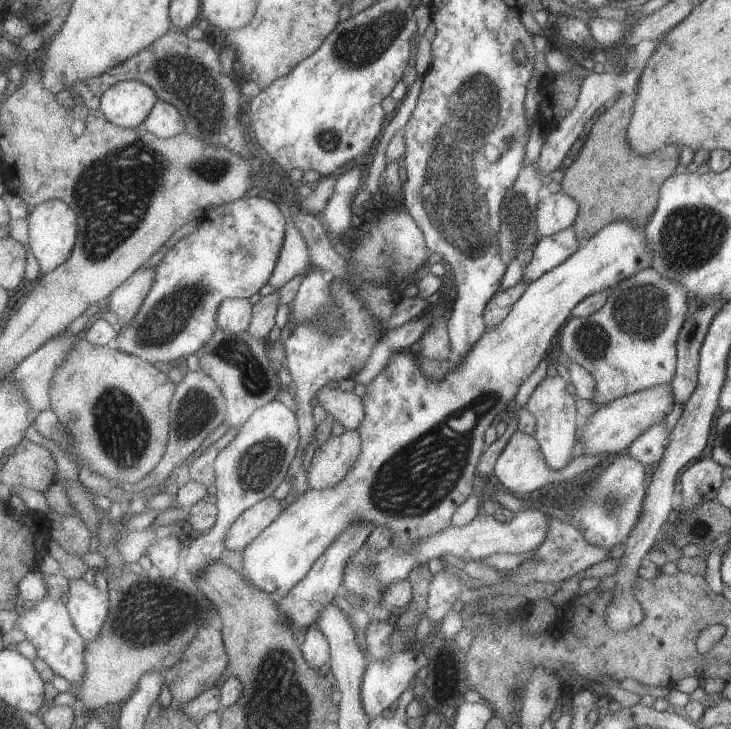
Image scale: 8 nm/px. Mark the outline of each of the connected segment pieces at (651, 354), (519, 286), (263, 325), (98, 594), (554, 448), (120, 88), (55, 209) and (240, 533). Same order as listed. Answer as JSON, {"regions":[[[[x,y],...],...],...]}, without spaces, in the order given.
{"regions":[[[[646,269],[635,272],[613,287],[607,296],[605,304],[590,314],[583,317],[569,317],[568,322],[560,328],[559,346],[569,357],[584,368],[595,382],[595,394],[591,402],[596,404],[609,404],[615,398],[627,396],[637,390],[645,390],[659,384],[670,384],[676,371],[676,346],[675,341],[687,314],[687,298],[691,294],[655,270]]],[[[519,281],[516,285],[509,288],[499,288],[495,294],[486,302],[482,318],[485,330],[493,330],[495,326],[499,326],[503,322],[503,318],[509,314],[511,305],[519,300],[528,282]]],[[[281,288],[274,289],[271,294],[262,297],[254,304],[253,320],[248,330],[259,340],[268,341],[269,332],[276,325],[276,316],[280,307],[279,292]]],[[[87,579],[70,580],[68,609],[77,630],[87,642],[103,634],[110,611],[110,594],[105,593]]],[[[559,374],[545,376],[530,394],[524,408],[535,418],[536,427],[533,437],[543,454],[545,464],[551,470],[562,469],[573,456],[576,430],[580,421],[570,385]]],[[[123,81],[105,92],[101,109],[115,126],[139,128],[144,127],[151,110],[160,101],[156,90],[145,82]]],[[[48,200],[37,205],[29,216],[31,250],[39,260],[42,274],[48,275],[67,262],[75,250],[79,226],[77,226],[77,212],[62,200]]],[[[269,496],[255,506],[248,508],[231,526],[227,534],[226,548],[239,553],[261,536],[281,516],[283,504],[274,496]]]]}

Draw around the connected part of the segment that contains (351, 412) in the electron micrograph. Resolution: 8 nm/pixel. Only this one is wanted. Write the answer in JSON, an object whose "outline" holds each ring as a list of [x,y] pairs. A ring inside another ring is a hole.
{"outline":[[[334,384],[319,390],[316,403],[321,404],[328,415],[339,422],[345,431],[353,430],[359,426],[363,418],[363,402],[353,391],[341,390]]]}

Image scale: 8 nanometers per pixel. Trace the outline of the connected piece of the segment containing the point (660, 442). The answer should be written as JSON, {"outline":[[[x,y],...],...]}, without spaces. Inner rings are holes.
{"outline":[[[664,420],[657,424],[651,424],[643,434],[639,434],[631,442],[625,452],[651,470],[663,456],[665,446],[669,442],[669,434],[670,432],[667,432],[667,428],[665,428]]]}

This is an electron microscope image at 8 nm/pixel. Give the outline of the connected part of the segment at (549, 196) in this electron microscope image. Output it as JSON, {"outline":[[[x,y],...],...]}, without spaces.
{"outline":[[[564,191],[556,194],[544,192],[535,206],[535,228],[537,239],[551,236],[572,226],[579,206]]]}

